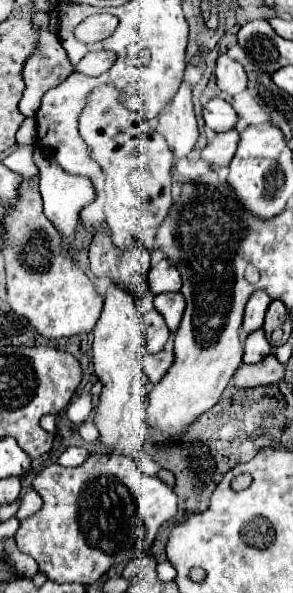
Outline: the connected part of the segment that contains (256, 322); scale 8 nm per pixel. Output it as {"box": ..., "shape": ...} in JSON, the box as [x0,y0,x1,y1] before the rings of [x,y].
{"box":[241,293,271,335],"shape":[[[265,293],[251,295],[251,299],[245,305],[245,319],[243,319],[243,327],[241,327],[243,335],[249,335],[263,327],[263,317],[265,317],[269,303],[271,303],[271,299]]]}

